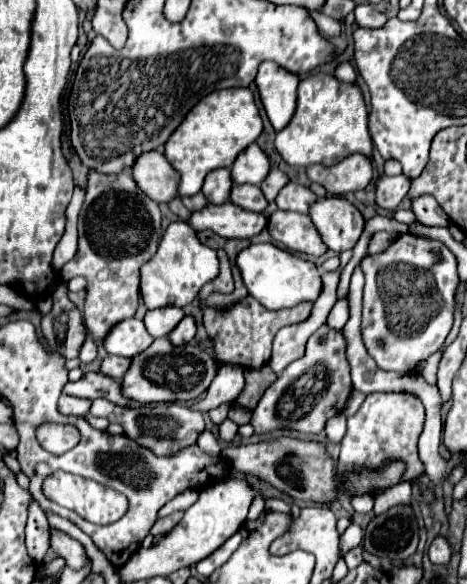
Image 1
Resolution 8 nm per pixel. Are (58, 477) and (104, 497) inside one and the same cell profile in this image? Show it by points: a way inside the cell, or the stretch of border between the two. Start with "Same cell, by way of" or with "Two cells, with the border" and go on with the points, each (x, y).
Same cell, by way of (78, 497), (86, 502)

